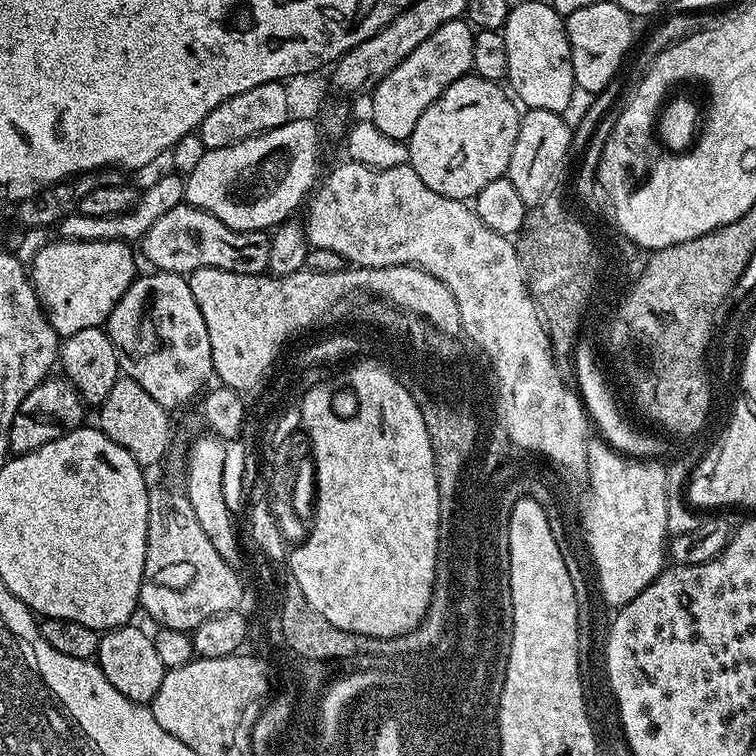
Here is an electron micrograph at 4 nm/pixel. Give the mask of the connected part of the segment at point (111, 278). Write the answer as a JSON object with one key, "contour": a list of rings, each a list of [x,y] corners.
{"contour":[[[53,240],[53,244],[44,244],[37,250],[32,264],[30,260],[32,284],[50,326],[60,338],[78,334],[78,330],[101,327],[138,275],[138,256],[133,245],[122,240]]]}

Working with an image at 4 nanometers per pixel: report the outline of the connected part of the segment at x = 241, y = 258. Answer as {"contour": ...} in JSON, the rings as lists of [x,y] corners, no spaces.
{"contour":[[[187,202],[162,214],[154,226],[138,242],[138,252],[152,263],[157,272],[191,274],[199,268],[230,270],[234,274],[259,276],[270,262],[272,242],[267,231],[239,232],[228,228],[214,214],[204,212]]]}

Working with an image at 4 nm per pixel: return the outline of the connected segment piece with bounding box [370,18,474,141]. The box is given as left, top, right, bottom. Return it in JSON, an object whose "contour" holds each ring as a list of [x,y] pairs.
{"contour":[[[467,19],[446,22],[446,26],[438,26],[414,54],[410,54],[370,93],[372,113],[370,119],[382,134],[395,140],[407,141],[414,126],[418,126],[418,118],[441,96],[446,89],[472,72],[474,58],[474,29]]]}

